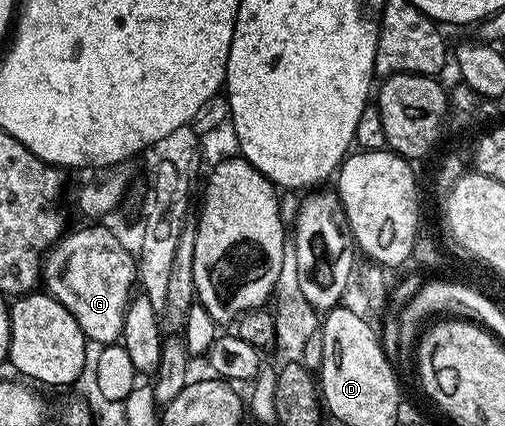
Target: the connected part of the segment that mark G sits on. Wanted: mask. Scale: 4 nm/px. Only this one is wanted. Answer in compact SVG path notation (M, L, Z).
M88 226L92 227L82 228L72 240L71 238L67 240L68 256L64 259L64 272L53 281L50 291L54 298L72 314L74 321L78 321L85 339L96 345L116 345L121 342L124 333L124 314L134 298L132 286L136 283L137 260L122 247L111 226Z

